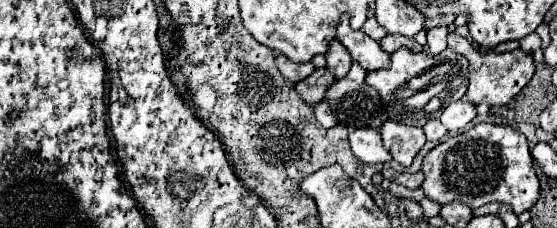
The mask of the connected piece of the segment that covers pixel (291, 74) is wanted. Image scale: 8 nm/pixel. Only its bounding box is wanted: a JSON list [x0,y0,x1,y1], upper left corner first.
[275,55,315,83]

